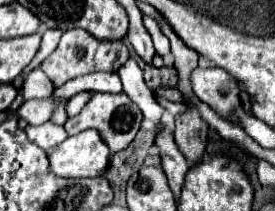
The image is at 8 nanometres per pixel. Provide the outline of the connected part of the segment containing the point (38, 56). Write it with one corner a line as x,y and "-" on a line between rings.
47,29
47,31
43,31
39,51
35,53
35,57
33,57
31,65
29,65
29,67
27,67
27,69
21,73
21,77
23,77
23,79
29,75
29,71
37,69
37,67
43,63
43,59
47,59
47,57
49,57
49,55
55,51
55,47
57,47
59,39
61,39
61,31
57,31
57,29

